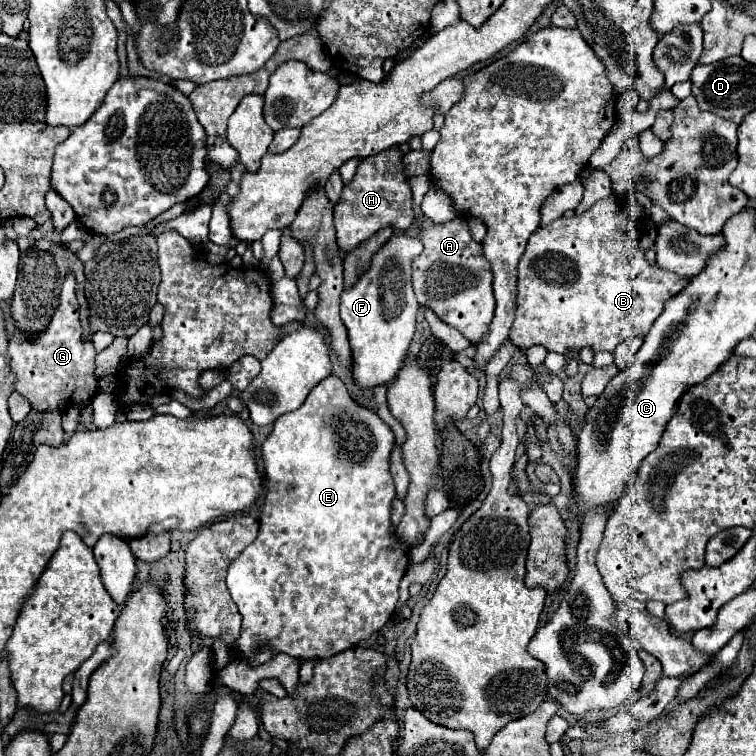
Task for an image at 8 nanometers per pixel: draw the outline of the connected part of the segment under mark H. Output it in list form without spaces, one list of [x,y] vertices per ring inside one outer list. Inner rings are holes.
[[[388,148],[380,154],[368,156],[360,162],[350,184],[344,186],[342,196],[334,208],[336,242],[344,254],[372,236],[380,226],[392,226],[406,230],[412,224],[412,192],[408,178],[402,174],[402,152]]]

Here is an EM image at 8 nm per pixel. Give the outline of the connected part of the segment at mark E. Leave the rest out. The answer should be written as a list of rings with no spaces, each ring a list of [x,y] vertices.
[[[330,374],[322,382],[318,382],[312,388],[312,394],[308,394],[306,402],[298,410],[288,412],[274,422],[274,430],[262,444],[262,460],[264,460],[268,492],[262,502],[260,532],[258,538],[230,564],[226,574],[228,590],[242,614],[242,634],[238,640],[238,652],[242,650],[244,654],[250,654],[256,648],[270,644],[274,654],[286,652],[292,658],[300,658],[300,660],[320,660],[320,658],[330,658],[342,650],[348,650],[350,646],[368,638],[372,632],[380,630],[386,624],[398,602],[398,584],[408,570],[408,548],[400,544],[400,540],[394,536],[390,528],[390,504],[396,496],[394,482],[388,472],[392,446],[394,446],[394,432],[380,420],[380,416],[374,410],[356,404],[348,394],[344,382],[336,374]]]

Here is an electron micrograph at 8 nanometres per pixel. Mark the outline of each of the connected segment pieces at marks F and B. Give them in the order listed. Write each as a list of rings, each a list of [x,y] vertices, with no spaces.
[[[394,232],[390,240],[372,256],[370,268],[354,282],[354,286],[346,288],[340,296],[340,318],[348,330],[352,358],[354,358],[354,382],[360,388],[374,388],[380,384],[390,384],[396,378],[402,362],[408,356],[408,346],[414,336],[416,324],[416,298],[412,290],[412,260],[422,254],[424,246],[416,236],[406,232]]]
[[[614,196],[596,202],[588,212],[572,218],[558,218],[536,230],[526,244],[526,252],[518,262],[518,296],[516,320],[512,324],[510,342],[518,348],[544,346],[550,352],[574,354],[584,346],[612,352],[620,342],[634,336],[646,336],[654,320],[664,310],[664,302],[676,296],[688,278],[650,266],[640,254],[638,222],[624,214],[622,202]]]

